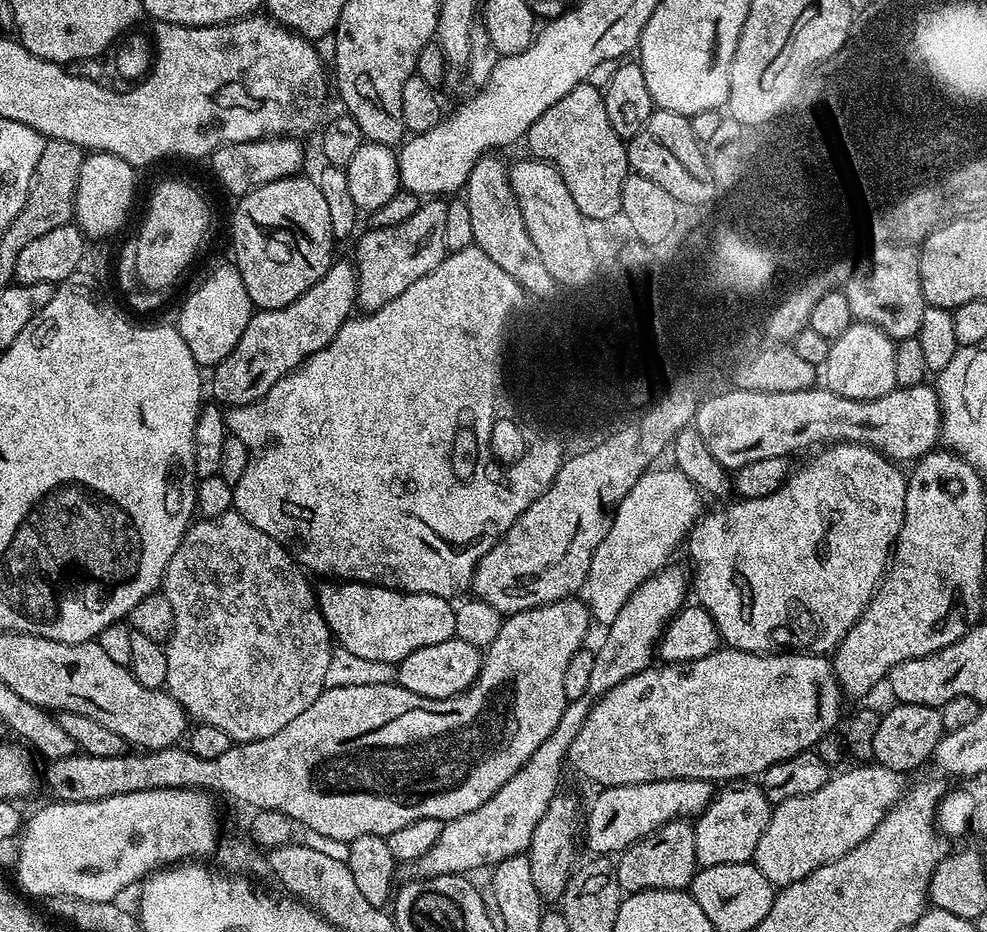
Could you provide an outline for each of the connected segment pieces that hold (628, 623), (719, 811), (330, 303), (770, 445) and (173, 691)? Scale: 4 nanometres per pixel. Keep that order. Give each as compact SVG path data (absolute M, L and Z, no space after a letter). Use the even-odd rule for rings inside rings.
M674 565L660 569L647 579L628 599L614 622L607 625L604 640L594 652L594 665L586 693L580 699L569 701L554 728L554 734L478 810L445 823L438 842L413 863L413 875L417 879L470 874L472 870L493 867L508 857L527 851L534 828L545 816L546 806L561 789L559 786L564 760L566 764L573 742L593 705L614 686L651 665L651 658L655 657L657 644L668 621L685 605L684 598L687 590L689 593L690 580L689 577L687 580L682 569Z
M736 782L725 792L720 791L708 804L707 810L695 817L694 850L700 868L747 864L756 855L758 838L766 834L766 826L772 817L773 803L766 798L763 787L756 782Z
M337 259L328 267L327 274L320 279L302 298L290 302L285 308L266 308L253 311L250 322L246 322L246 330L242 330L242 338L238 338L238 346L230 350L230 354L221 364L215 365L212 376L211 399L221 406L241 408L263 400L264 395L274 386L274 382L282 379L287 372L292 372L304 363L308 356L322 350L338 334L338 330L353 315L352 308L356 304L356 265Z
M928 382L909 388L897 386L890 394L873 400L842 398L823 386L794 392L724 391L699 401L694 431L706 442L706 450L716 463L726 470L775 456L787 457L788 452L825 442L866 444L893 462L915 462L933 451L942 436L940 398Z
M235 510L224 511L228 512L214 517L213 520L197 519L189 527L178 550L174 550L174 558L170 558L168 563L162 591L166 594L166 598L170 598L170 606L174 606L174 630L164 648L166 654L164 682L166 691L181 704L189 721L218 726L218 730L226 730L226 734L232 741L245 744L270 738L270 734L278 734L278 730L282 730L286 722L291 722L293 718L298 718L298 714L302 714L302 710L314 706L316 699L325 690L326 669L330 666L330 658L334 651L334 637L320 613L317 589L314 584L312 588L311 582L307 580L309 577L305 569L293 560L292 553L277 540L270 538L270 534L262 534L258 526L250 526L250 522L246 522L246 518L242 518Z

